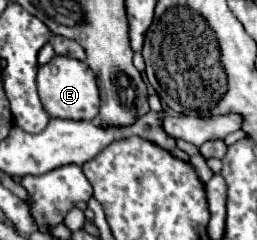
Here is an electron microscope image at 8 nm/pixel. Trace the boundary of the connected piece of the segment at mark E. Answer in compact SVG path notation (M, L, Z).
M55 56L49 64L39 68L37 92L43 108L51 118L67 120L93 120L99 114L99 90L91 68L69 56Z

